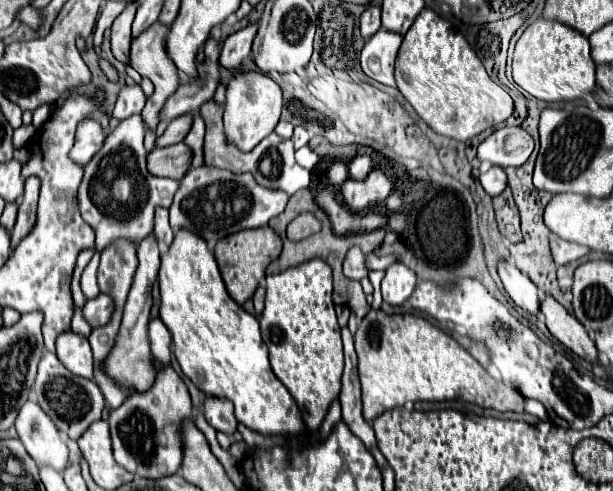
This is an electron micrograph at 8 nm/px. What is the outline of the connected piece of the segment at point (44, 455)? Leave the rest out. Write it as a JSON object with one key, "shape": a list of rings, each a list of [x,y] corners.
{"shape":[[[28,400],[16,418],[16,432],[28,454],[38,466],[52,466],[58,472],[64,472],[68,464],[68,448],[42,408]]]}

